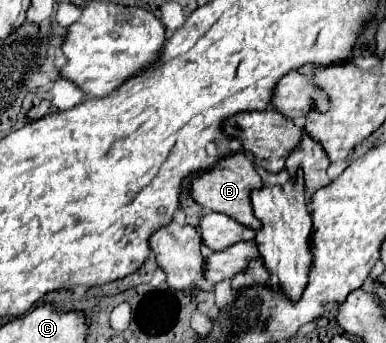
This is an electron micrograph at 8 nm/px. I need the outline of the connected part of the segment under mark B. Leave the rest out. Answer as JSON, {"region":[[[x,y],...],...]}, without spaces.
{"region":[[[245,152],[225,156],[213,168],[209,168],[203,174],[199,174],[191,182],[191,194],[203,208],[227,214],[233,220],[237,220],[239,224],[245,224],[245,226],[249,226],[253,230],[259,230],[259,222],[257,222],[257,218],[253,214],[253,208],[251,208],[251,192],[255,188],[263,188],[263,180],[255,170],[253,160],[247,158]]]}

